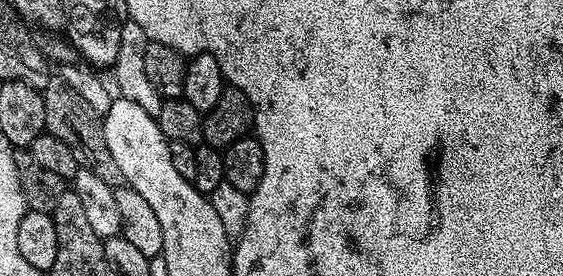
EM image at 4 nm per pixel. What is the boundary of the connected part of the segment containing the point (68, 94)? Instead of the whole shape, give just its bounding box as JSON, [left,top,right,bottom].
[42,78,125,188]

